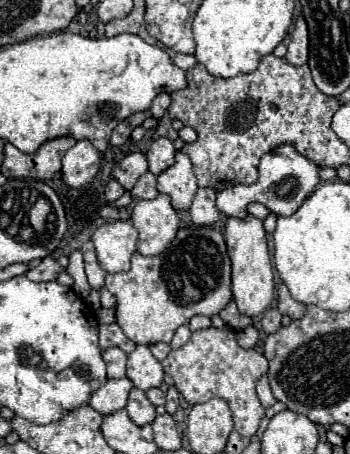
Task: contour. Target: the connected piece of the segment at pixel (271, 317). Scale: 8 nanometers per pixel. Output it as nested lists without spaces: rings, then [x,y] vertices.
[[[270,308],[262,314],[262,320],[260,320],[260,328],[264,334],[274,334],[278,328],[282,326],[282,314],[278,308]]]

